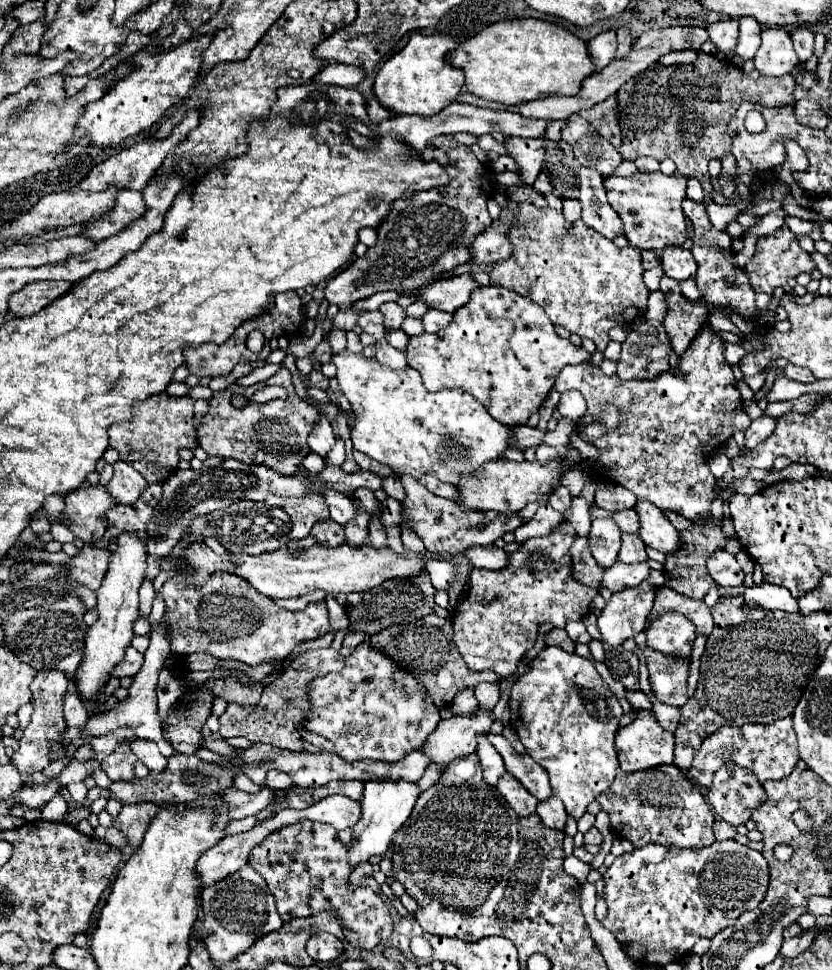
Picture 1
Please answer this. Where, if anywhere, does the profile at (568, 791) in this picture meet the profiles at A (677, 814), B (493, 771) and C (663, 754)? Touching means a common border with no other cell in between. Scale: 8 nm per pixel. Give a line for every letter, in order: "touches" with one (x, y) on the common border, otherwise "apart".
A: touches (610, 783)
B: apart
C: touches (615, 750)

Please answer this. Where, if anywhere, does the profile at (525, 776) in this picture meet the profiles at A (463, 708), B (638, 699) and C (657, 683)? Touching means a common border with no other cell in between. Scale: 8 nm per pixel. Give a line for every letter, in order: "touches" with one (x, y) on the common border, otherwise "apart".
A: apart
B: apart
C: apart

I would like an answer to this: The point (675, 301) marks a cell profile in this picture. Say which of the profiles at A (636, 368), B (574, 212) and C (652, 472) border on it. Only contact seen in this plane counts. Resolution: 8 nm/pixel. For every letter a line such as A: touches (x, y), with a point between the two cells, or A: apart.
A: touches (666, 334)
B: apart
C: touches (693, 340)

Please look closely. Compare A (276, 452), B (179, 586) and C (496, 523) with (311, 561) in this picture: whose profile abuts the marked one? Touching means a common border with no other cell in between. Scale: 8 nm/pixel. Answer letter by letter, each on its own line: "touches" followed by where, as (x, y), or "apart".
A: apart
B: touches (249, 584)
C: touches (443, 552)

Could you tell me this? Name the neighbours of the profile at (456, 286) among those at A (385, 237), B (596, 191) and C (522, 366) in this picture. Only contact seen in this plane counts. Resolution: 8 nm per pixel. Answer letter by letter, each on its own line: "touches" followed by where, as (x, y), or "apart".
A: touches (425, 284)
B: apart
C: touches (466, 301)

